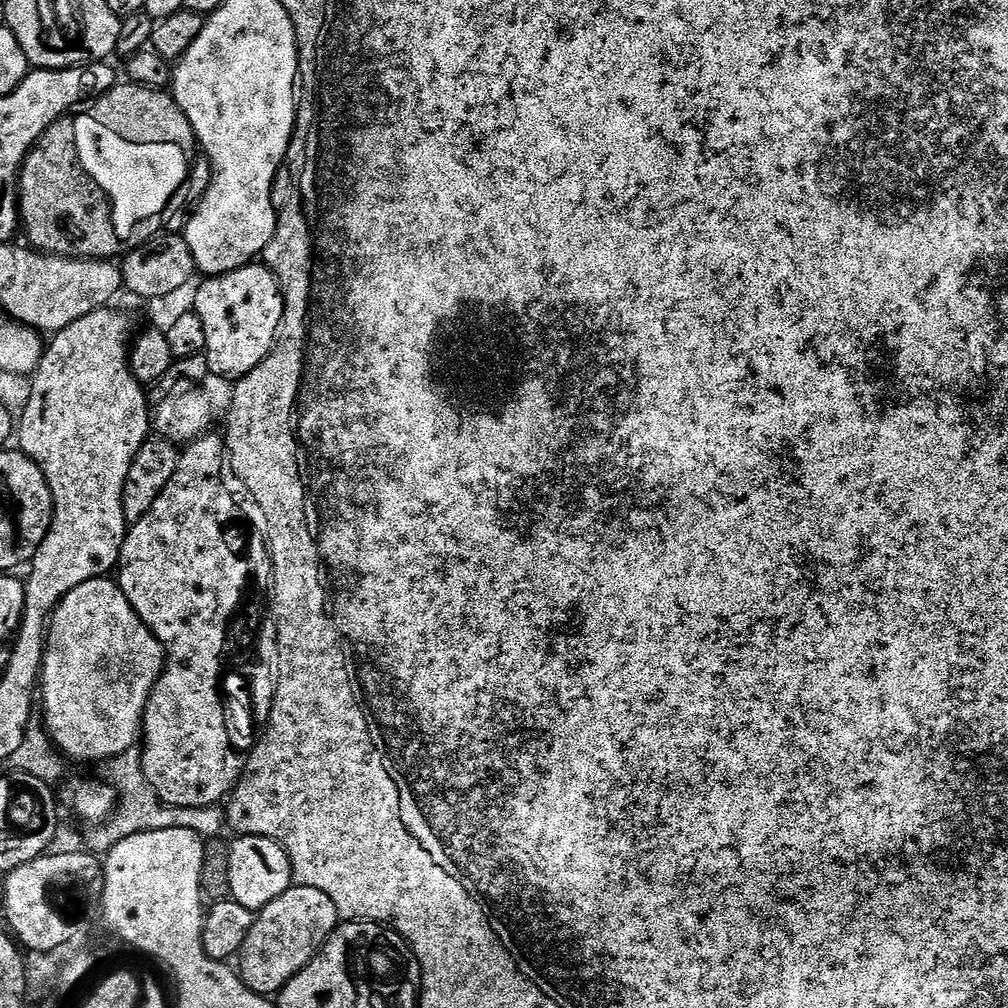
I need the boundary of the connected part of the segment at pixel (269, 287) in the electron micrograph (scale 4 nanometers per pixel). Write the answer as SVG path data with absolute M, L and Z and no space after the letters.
M253 262L230 274L209 276L203 282L205 284L196 292L194 311L202 320L205 334L212 338L213 375L235 382L245 377L250 370L256 369L274 348L282 346L280 328L284 325L284 294L280 291L280 282L271 268L260 262Z

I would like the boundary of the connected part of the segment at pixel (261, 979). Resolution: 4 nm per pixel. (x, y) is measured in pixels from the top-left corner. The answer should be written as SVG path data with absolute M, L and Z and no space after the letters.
M293 886L286 890L270 906L255 913L256 921L246 934L238 953L240 981L254 994L265 998L275 997L316 957L328 937L338 927L334 902L322 894L322 890Z

